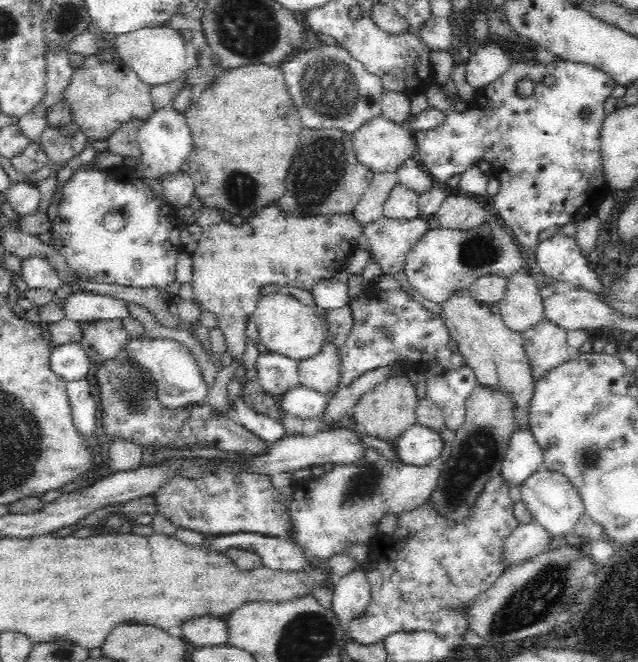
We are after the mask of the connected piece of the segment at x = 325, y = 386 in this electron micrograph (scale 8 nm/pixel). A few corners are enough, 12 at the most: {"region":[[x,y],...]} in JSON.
{"region":[[334,342],[299,360],[299,385],[339,388],[340,359]]}

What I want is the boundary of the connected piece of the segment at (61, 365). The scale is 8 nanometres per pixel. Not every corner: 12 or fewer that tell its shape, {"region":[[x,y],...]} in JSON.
{"region":[[77,342],[56,345],[52,370],[66,382],[86,377],[91,366]]}

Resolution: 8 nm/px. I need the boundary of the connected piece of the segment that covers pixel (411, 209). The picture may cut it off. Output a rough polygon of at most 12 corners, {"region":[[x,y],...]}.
{"region":[[395,184],[383,204],[386,220],[420,216],[419,194]]}

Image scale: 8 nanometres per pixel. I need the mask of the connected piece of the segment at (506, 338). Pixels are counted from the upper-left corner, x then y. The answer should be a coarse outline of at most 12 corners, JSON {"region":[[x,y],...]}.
{"region":[[469,287],[438,301],[478,383],[512,391],[528,427],[535,387],[521,333]]}

